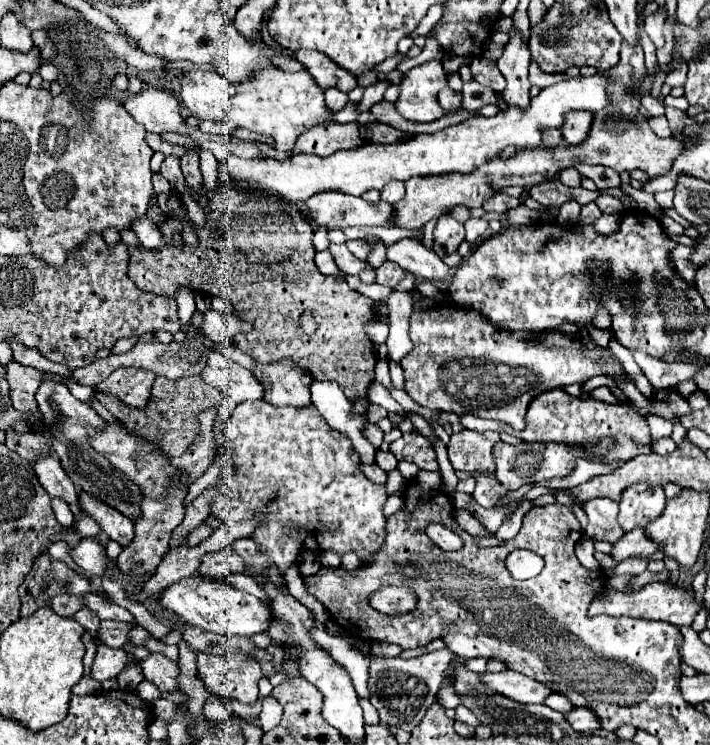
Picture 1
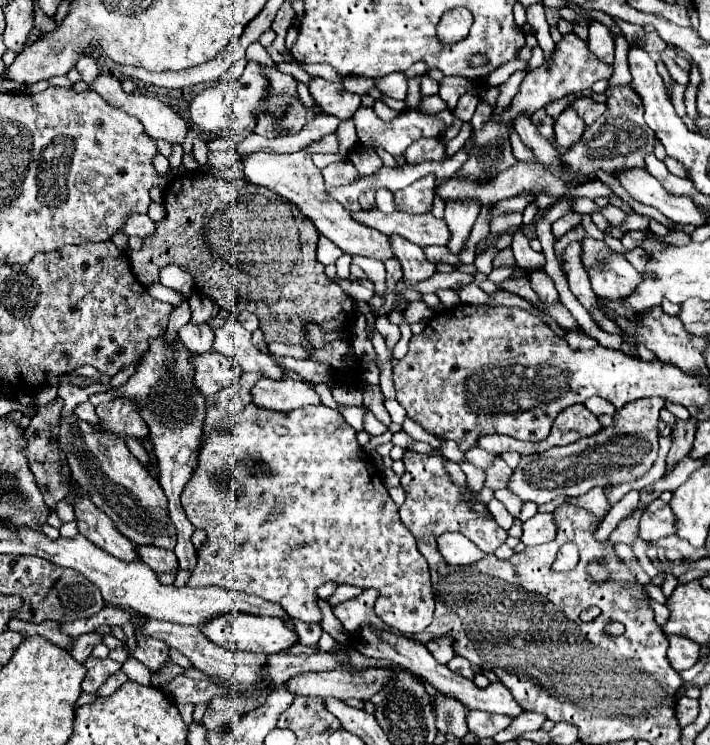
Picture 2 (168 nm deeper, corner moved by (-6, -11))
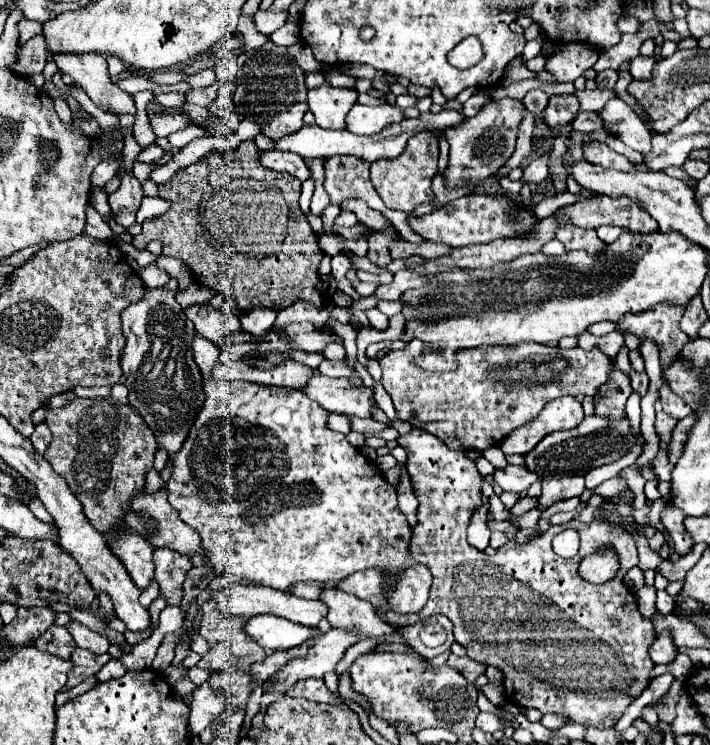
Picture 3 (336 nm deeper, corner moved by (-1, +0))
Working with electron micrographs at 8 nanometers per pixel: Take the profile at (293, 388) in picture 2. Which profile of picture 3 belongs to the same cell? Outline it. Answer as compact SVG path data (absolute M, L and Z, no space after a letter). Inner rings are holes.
M313 376L303 390L311 400L319 402L329 412L373 418L373 390L367 386L357 388L347 378Z

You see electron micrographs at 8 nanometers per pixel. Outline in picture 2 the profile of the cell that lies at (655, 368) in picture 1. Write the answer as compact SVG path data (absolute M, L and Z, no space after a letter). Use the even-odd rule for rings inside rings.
M658 397L636 399L634 403L618 409L616 423L602 429L598 435L564 447L552 447L540 455L522 457L518 467L512 471L508 489L522 501L534 501L540 505L552 501L558 495L578 497L592 487L638 481L658 457L658 413L662 407L664 399ZM604 449L608 453L608 463L604 463Z

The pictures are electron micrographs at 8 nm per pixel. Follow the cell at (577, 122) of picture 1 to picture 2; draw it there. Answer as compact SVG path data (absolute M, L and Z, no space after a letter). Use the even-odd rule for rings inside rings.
M566 109L554 123L556 143L562 149L570 149L570 147L574 147L574 143L578 143L584 129L586 129L586 123L576 115L576 111Z

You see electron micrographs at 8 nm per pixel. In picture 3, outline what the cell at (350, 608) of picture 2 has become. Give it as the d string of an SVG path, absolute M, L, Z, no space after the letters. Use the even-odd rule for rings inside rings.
M413 428L411 434L399 436L399 446L407 450L407 470L411 476L411 486L415 490L415 496L419 500L417 508L417 526L413 528L413 538L409 542L409 554L411 561L405 567L414 564L425 564L433 576L429 600L425 608L417 614L409 616L395 616L390 608L382 589L391 585L394 581L394 572L387 572L385 568L377 565L365 568L365 572L357 572L349 576L347 580L341 580L337 584L339 590L355 594L363 600L369 600L375 609L380 610L389 618L393 626L407 626L415 622L429 618L431 614L443 614L453 622L453 634L455 642L461 644L467 650L467 656L493 664L503 670L505 674L505 694L509 702L515 702L523 708L537 708L543 714L563 714L571 718L571 722L579 722L583 726L595 726L595 728L609 728L615 726L615 722L623 716L627 706L647 688L649 684L649 672L653 668L653 662L649 662L647 648L655 640L653 636L653 622L649 618L643 618L637 608L637 598L633 600L633 592L623 584L623 576L627 570L639 564L635 542L629 534L621 532L619 528L611 528L609 522L603 518L595 518L591 524L583 524L579 520L561 524L561 526L549 526L543 534L537 538L531 538L527 544L509 542L509 546L501 546L495 556L487 556L479 552L477 548L471 548L467 542L467 526L475 510L481 506L481 476L475 468L475 462L467 458L467 454L453 452L441 444L435 436L429 432ZM565 528L575 528L581 536L581 546L577 556L573 558L561 558L553 552L551 540L555 534L559 534ZM613 546L613 552L619 560L617 576L611 578L605 584L589 584L579 576L579 564L583 558ZM581 612L589 612L583 624L581 632ZM611 618L619 618L619 624L613 624ZM583 634L583 636L581 636ZM521 644L531 644L535 648L521 648Z

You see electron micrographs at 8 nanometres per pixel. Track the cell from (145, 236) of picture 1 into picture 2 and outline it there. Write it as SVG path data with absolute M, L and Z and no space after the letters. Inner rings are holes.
M142 213L142 215L132 215L128 221L126 221L126 225L124 225L124 233L126 235L138 235L138 237L148 237L148 235L154 235L154 227L156 227L156 223L146 215L146 213Z

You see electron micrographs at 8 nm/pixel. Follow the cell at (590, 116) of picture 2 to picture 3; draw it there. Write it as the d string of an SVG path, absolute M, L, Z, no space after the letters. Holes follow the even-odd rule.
M581 114L581 122L573 122L573 128L575 130L581 130L581 132L587 132L587 134L591 134L593 130L597 130L597 128L601 128L601 118L597 116L597 114Z

